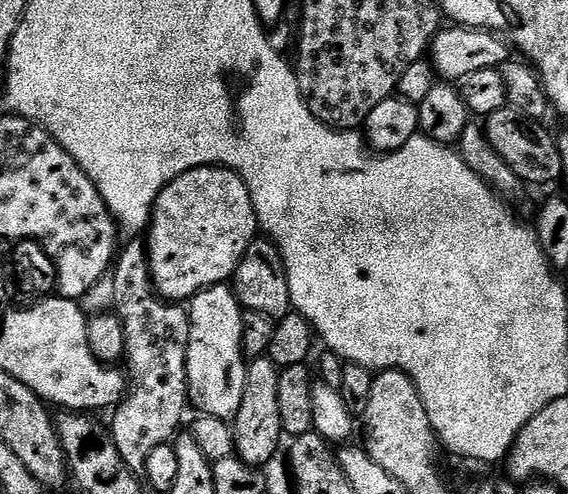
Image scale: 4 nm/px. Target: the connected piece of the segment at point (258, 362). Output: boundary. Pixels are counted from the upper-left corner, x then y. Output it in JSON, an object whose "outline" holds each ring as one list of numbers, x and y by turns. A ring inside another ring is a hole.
{"outline":[[269,357,251,358,246,369,244,401,240,401,238,414,232,420,234,449,238,458,248,465,265,468,266,462,278,451,284,440,280,419,279,367]]}

